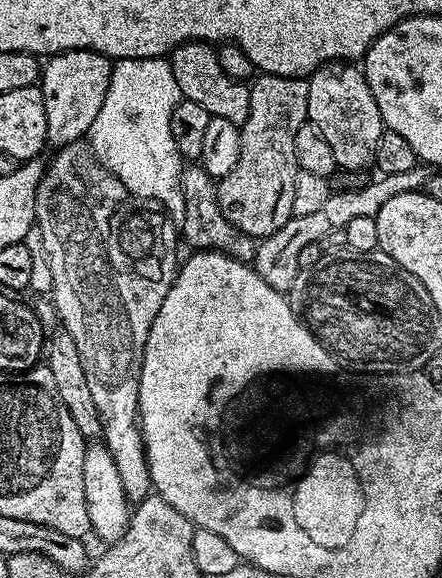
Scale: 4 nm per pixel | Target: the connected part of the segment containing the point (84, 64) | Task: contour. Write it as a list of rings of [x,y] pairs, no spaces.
[[[70,49],[46,58],[41,69],[41,88],[47,112],[47,144],[51,147],[82,141],[105,103],[105,91],[109,91],[112,58],[88,49]]]

